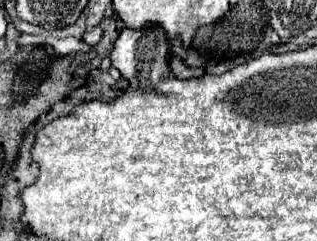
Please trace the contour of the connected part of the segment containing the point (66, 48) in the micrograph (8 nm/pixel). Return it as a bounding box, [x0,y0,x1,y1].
[53,38,91,56]

